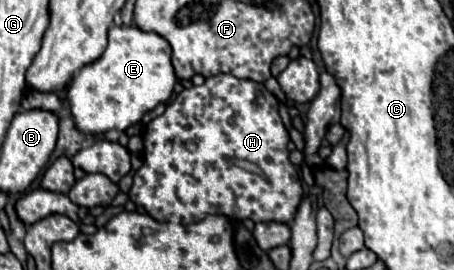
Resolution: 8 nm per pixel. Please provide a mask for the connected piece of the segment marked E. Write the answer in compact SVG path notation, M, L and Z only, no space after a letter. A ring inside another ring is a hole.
M111 27L107 49L89 67L83 67L71 81L67 103L75 127L85 135L101 135L109 129L127 129L135 125L155 105L165 103L177 83L169 43L159 35L137 31L133 27Z

